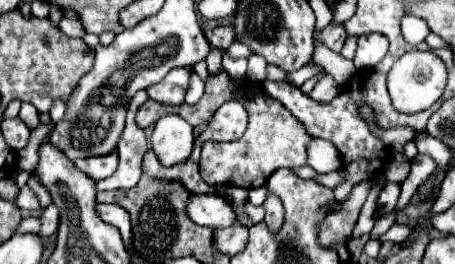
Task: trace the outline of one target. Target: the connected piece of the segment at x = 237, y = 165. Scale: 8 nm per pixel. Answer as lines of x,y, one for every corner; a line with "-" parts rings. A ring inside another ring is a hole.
258,92
246,102
248,108
248,128
246,134
236,142
212,142
202,145
200,176
206,184
228,184
242,188
264,186
272,172
278,168
298,168
308,164
308,144
312,136
306,132
304,124
290,116
290,110
278,102
262,96

